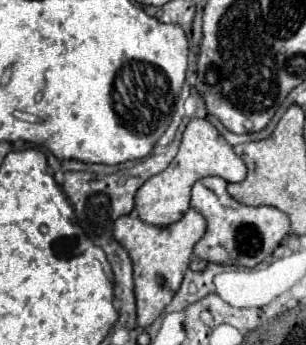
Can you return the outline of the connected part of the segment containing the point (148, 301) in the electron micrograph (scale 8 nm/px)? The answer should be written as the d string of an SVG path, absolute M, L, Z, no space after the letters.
M189 208L187 214L169 226L151 226L141 222L137 216L121 216L115 220L113 238L129 252L133 262L133 280L135 280L135 298L137 298L137 324L141 328L151 326L165 306L173 300L175 292L181 286L181 280L189 268L189 260L195 244L205 234L205 218Z

